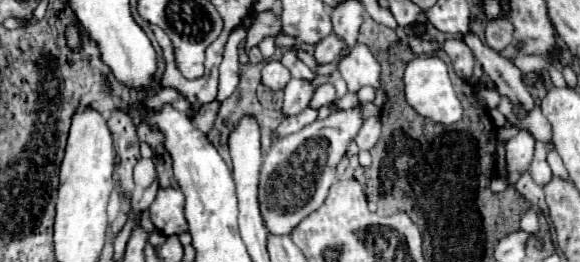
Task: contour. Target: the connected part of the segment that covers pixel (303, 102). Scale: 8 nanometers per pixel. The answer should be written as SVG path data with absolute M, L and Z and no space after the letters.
M317 76L317 78L313 78L313 82L305 82L301 78L291 78L289 84L285 86L283 112L289 114L289 116L303 112L309 106L309 102L311 102L313 94L317 92L317 88L327 84L327 82L329 82L327 76Z

